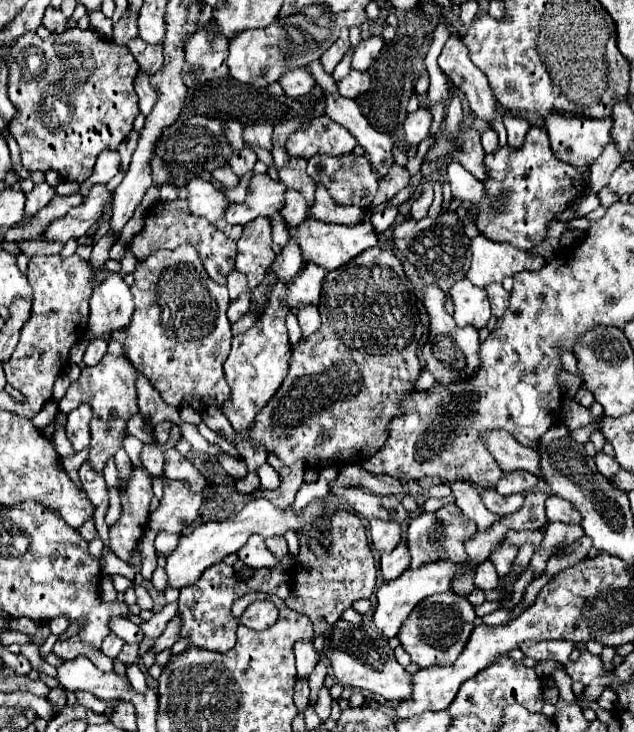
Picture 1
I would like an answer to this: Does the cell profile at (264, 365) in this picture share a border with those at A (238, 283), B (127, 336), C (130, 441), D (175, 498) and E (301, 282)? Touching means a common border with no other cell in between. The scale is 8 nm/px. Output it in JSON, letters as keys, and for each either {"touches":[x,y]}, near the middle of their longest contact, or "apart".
{"A":"apart","B":{"touches":[224,374]},"C":"apart","D":"apart","E":{"touches":[281,302]}}

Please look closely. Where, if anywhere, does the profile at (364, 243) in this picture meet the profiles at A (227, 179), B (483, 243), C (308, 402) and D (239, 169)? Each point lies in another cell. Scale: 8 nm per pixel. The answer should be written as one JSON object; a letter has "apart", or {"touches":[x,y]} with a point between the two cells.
{"A":"apart","B":"apart","C":{"touches":[352,258]},"D":"apart"}

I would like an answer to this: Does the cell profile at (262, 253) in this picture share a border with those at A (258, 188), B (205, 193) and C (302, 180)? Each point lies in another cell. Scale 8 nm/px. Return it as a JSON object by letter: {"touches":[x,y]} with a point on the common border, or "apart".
{"A":{"touches":[255,218]},"B":{"touches":[241,233]},"C":"apart"}

